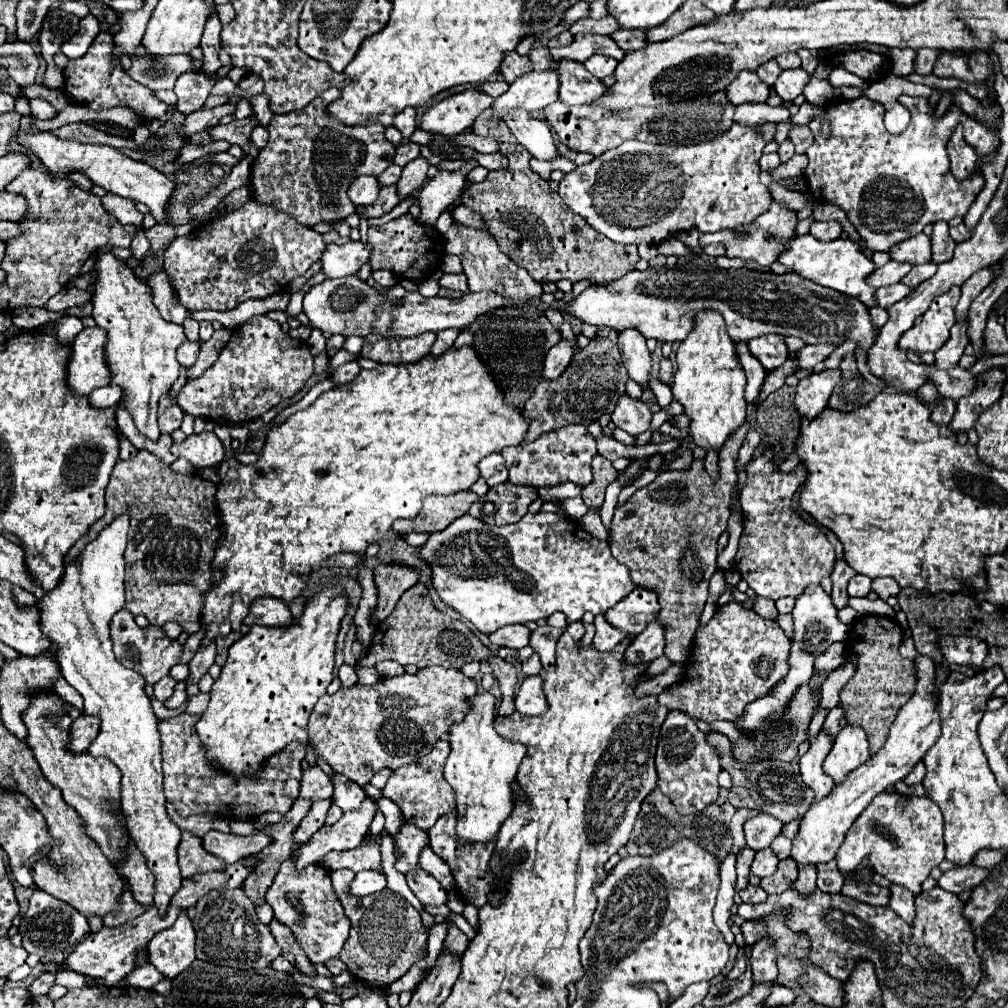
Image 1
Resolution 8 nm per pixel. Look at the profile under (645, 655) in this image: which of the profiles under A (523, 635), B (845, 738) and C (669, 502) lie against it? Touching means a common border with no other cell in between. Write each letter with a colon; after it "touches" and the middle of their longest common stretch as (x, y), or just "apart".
A: apart
B: apart
C: touches (663, 635)

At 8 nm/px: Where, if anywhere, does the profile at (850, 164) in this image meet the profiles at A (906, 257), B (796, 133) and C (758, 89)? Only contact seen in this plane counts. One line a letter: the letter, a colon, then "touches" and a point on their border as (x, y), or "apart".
A: touches (905, 239)
B: touches (812, 140)
C: apart

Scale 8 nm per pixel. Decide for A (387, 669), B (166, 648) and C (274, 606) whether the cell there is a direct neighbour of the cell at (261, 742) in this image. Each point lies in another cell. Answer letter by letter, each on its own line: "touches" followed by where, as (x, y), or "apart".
A: apart
B: apart
C: touches (272, 627)

